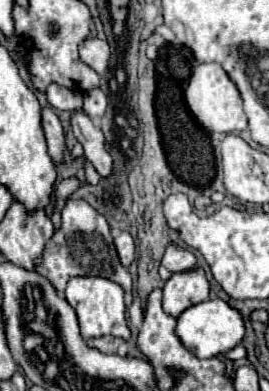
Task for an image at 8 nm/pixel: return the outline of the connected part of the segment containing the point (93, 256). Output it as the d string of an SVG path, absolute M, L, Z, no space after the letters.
M66 200L66 206L62 208L60 230L56 230L50 242L46 242L42 260L36 264L34 270L52 280L60 296L64 296L66 282L74 276L102 276L120 284L126 292L132 290L132 278L118 260L108 222L84 200Z

